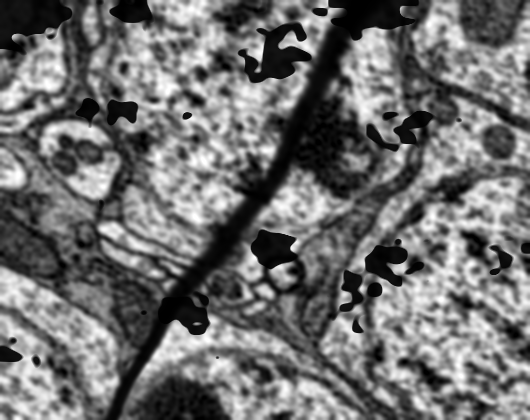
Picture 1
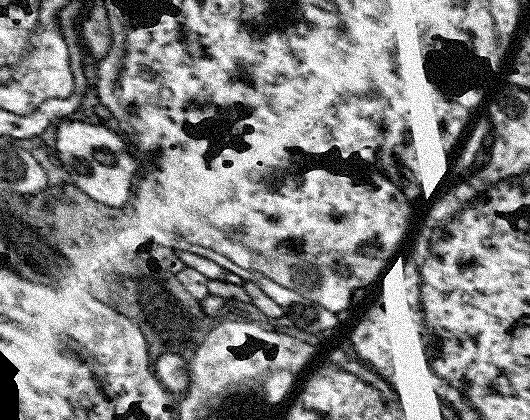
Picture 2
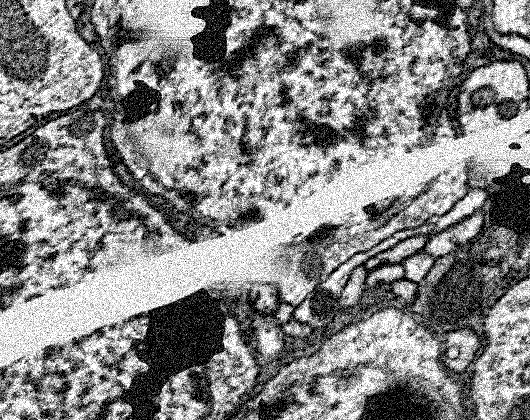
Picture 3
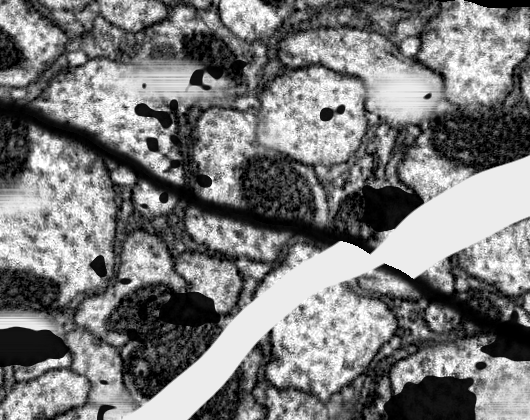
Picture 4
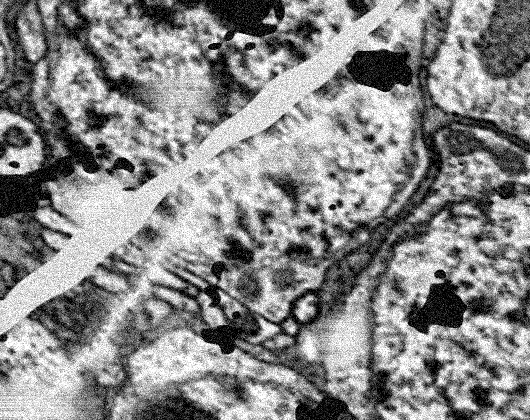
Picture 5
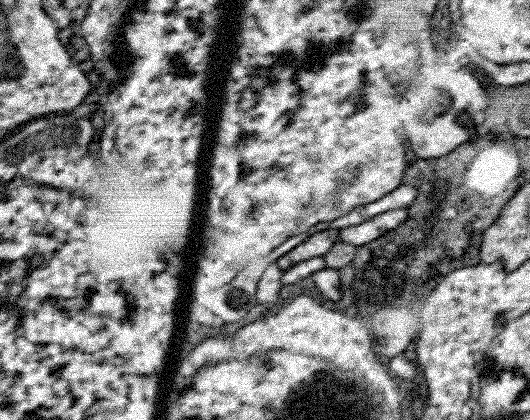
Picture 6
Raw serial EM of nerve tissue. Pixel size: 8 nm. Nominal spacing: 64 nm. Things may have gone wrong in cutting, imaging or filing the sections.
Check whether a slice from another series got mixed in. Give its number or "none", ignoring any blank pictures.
4

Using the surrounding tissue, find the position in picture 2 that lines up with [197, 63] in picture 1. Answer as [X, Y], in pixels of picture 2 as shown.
[222, 72]

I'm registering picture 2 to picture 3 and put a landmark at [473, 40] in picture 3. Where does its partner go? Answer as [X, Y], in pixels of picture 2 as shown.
[93, 95]

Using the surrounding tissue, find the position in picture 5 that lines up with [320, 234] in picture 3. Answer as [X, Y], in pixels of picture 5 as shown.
[235, 253]

